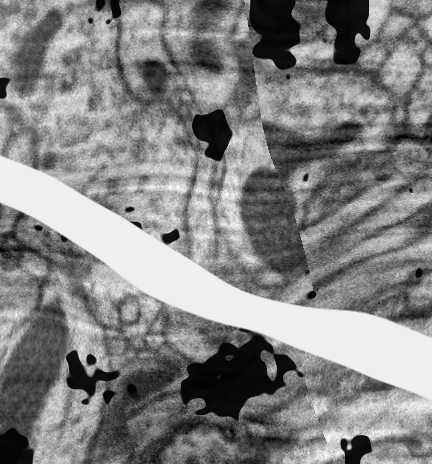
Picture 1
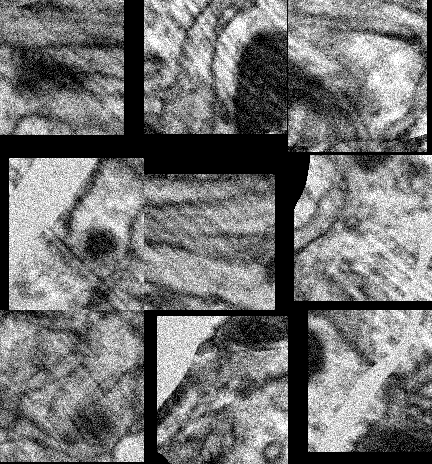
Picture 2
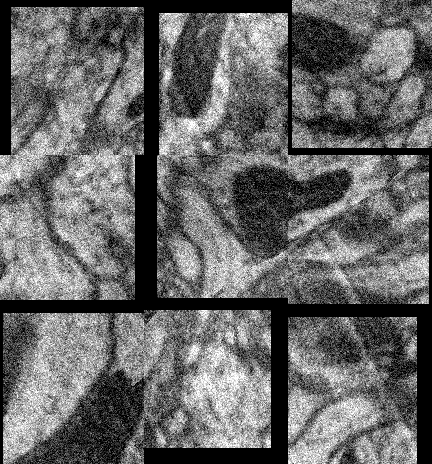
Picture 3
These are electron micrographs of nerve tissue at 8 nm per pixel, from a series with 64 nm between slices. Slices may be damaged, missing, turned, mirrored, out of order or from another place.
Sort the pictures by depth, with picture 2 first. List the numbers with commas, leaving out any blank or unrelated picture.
2, 1, 3

